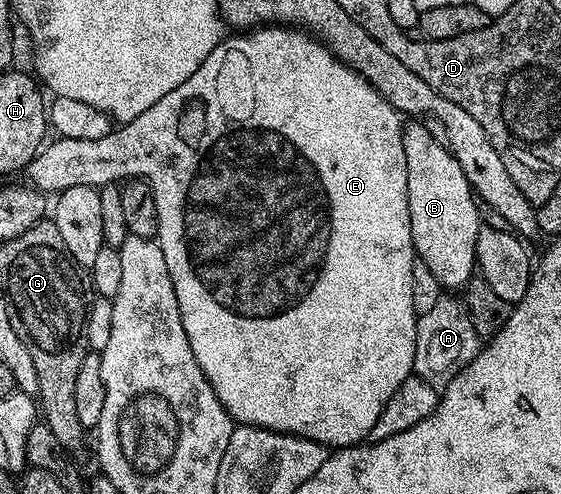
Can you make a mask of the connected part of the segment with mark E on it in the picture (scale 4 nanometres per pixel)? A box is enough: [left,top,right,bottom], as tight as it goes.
[24,25,419,447]

